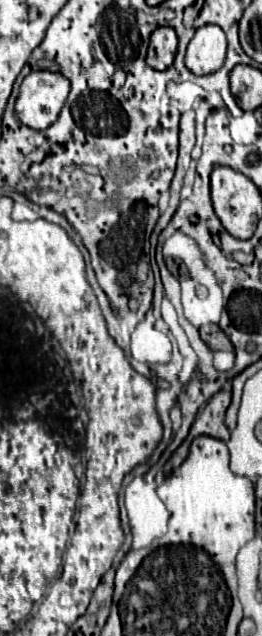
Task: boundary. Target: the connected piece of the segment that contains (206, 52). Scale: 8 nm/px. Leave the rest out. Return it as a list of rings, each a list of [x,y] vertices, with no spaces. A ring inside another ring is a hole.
[[[202,26],[186,50],[186,66],[196,76],[212,74],[222,68],[226,58],[226,36],[220,26]]]

